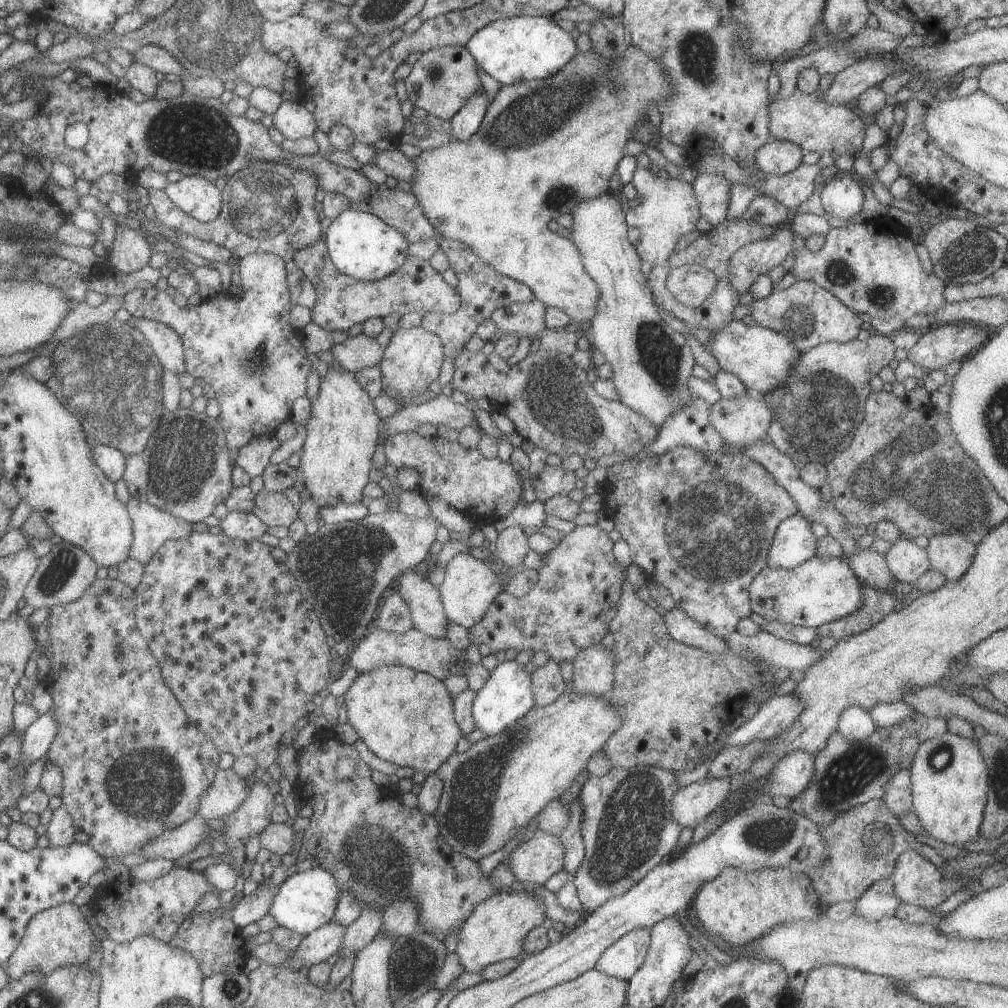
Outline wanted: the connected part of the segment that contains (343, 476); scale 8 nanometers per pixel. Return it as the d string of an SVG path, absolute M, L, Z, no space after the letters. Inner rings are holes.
M328 365L328 370L324 379L321 380L320 389L315 398L311 401L311 415L309 419L305 423L305 427L307 430L307 437L305 438L305 443L303 445L303 449L301 453L301 464L298 468L303 472L303 480L305 482L305 486L308 487L308 490L312 492L312 498L318 501L320 507L325 506L336 506L338 503L346 503L349 505L350 503L360 503L363 502L363 488L369 483L368 480L368 472L372 470L372 456L374 456L374 452L376 452L376 444L378 444L377 440L379 438L379 434L381 432L381 418L378 416L376 407L373 405L374 397L368 395L368 390L362 387L362 384L356 380L356 376L350 370L345 369L342 366L334 366Z

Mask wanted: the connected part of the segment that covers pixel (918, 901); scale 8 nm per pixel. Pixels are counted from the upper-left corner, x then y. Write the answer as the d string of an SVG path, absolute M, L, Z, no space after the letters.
M908 849L898 857L891 877L895 884L896 896L899 896L903 903L934 909L945 900L948 900L954 892L961 890L962 887L966 887L978 876L988 874L989 871L986 867L978 866L976 869L964 872L961 877L949 878L943 872L940 872L938 867L929 858L922 856L918 851Z

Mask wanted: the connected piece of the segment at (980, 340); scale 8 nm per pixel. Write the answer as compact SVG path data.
M964 322L940 324L932 326L922 334L918 344L908 352L908 359L931 372L934 369L944 369L954 360L964 361L978 349L983 347L993 336L993 328L988 325Z

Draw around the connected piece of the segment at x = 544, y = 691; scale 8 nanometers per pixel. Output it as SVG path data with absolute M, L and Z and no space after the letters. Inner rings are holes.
M549 659L531 674L535 704L546 706L552 704L566 691L566 682L562 677L559 664L554 659Z

